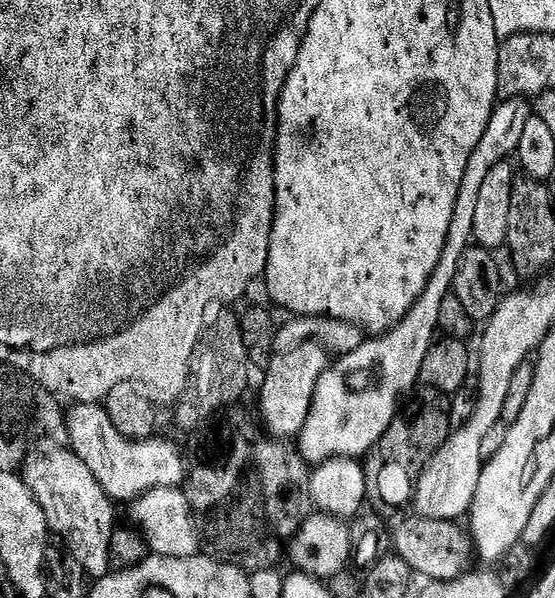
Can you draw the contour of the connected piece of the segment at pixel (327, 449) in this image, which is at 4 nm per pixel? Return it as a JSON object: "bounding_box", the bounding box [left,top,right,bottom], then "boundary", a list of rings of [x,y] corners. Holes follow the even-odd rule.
{"bounding_box":[296,113,530,465],"boundary":[[[495,113],[488,121],[488,129],[484,129],[484,137],[480,137],[480,145],[472,149],[472,157],[468,157],[468,169],[464,169],[464,181],[460,181],[460,189],[456,193],[456,209],[452,209],[452,221],[448,221],[448,239],[444,241],[444,251],[432,277],[428,281],[424,293],[414,302],[414,307],[395,325],[394,330],[387,331],[377,337],[370,337],[355,352],[341,356],[333,365],[327,367],[314,389],[314,396],[302,426],[302,432],[296,437],[296,450],[307,464],[319,465],[334,458],[361,460],[384,437],[388,425],[392,425],[394,416],[399,414],[398,398],[415,382],[419,382],[424,365],[424,357],[428,357],[428,349],[436,341],[439,334],[440,305],[446,295],[454,290],[456,281],[456,265],[460,265],[460,257],[464,257],[467,247],[471,246],[476,225],[476,204],[488,173],[496,169],[496,165],[507,162],[517,152],[520,137],[524,134],[524,125],[528,125],[530,115],[502,115]],[[365,371],[375,371],[378,380],[371,387],[357,387],[358,375]]]}

